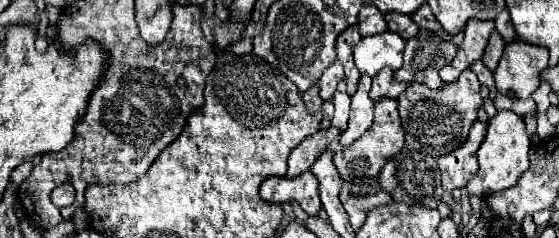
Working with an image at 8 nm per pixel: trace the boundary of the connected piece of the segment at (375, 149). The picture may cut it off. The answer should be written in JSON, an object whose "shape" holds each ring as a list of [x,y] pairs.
{"shape":[[[384,97],[384,99],[378,99],[374,105],[374,123],[370,125],[370,129],[352,145],[338,151],[334,155],[334,165],[344,181],[360,179],[360,177],[374,177],[380,173],[382,165],[402,149],[402,145],[404,145],[404,131],[398,117],[398,103],[396,99]]]}

